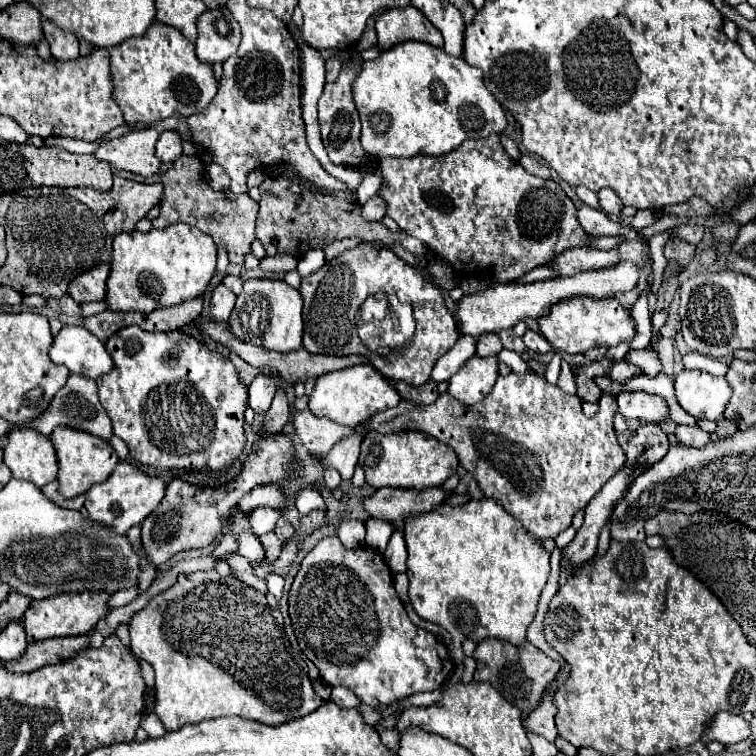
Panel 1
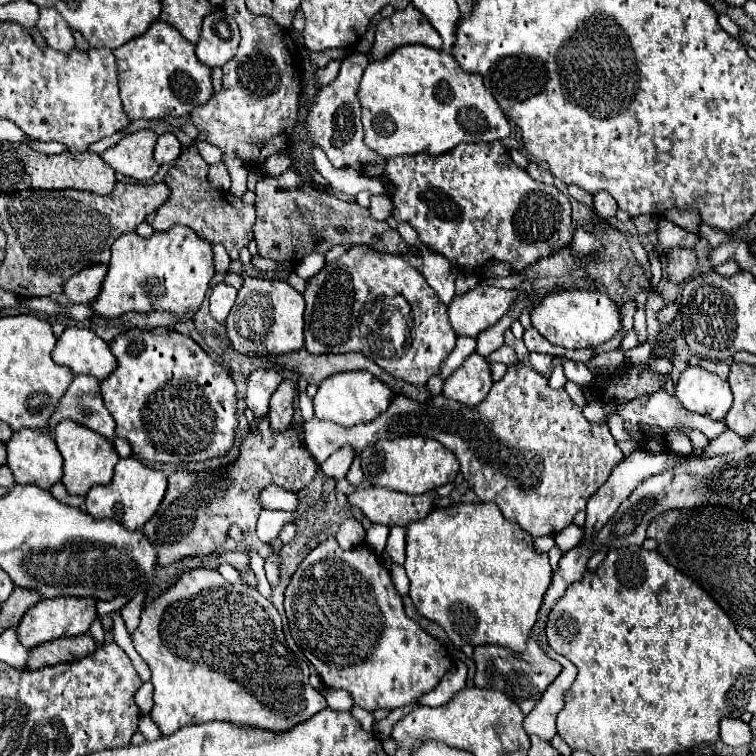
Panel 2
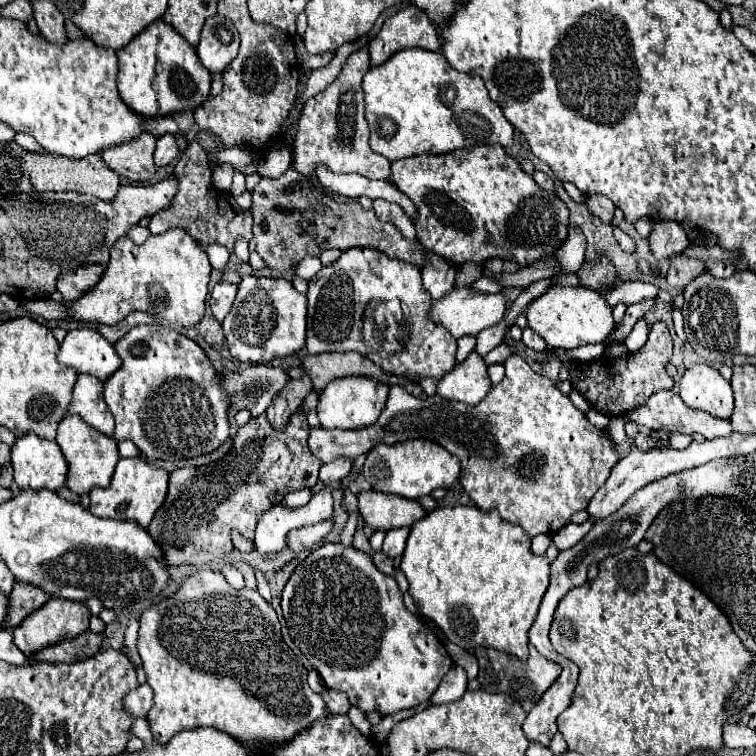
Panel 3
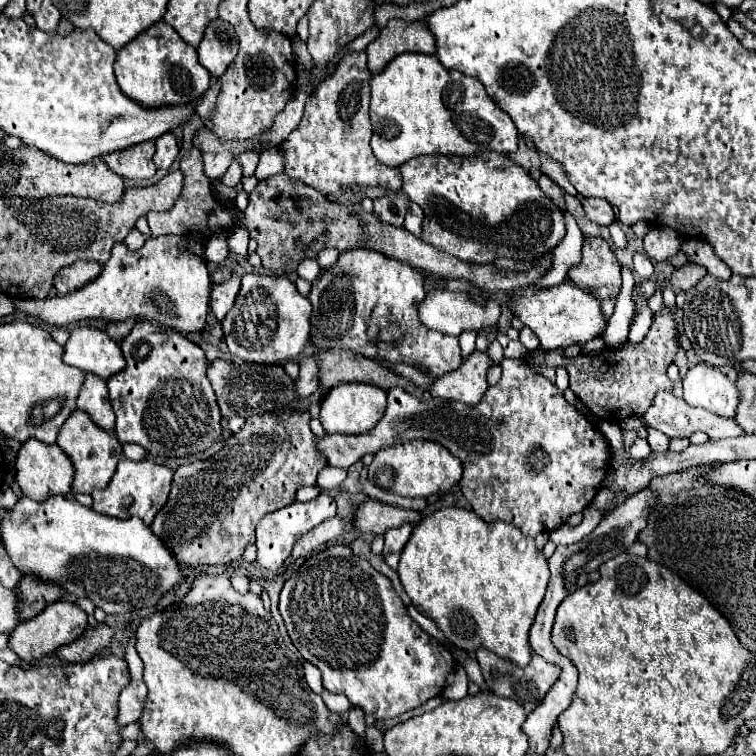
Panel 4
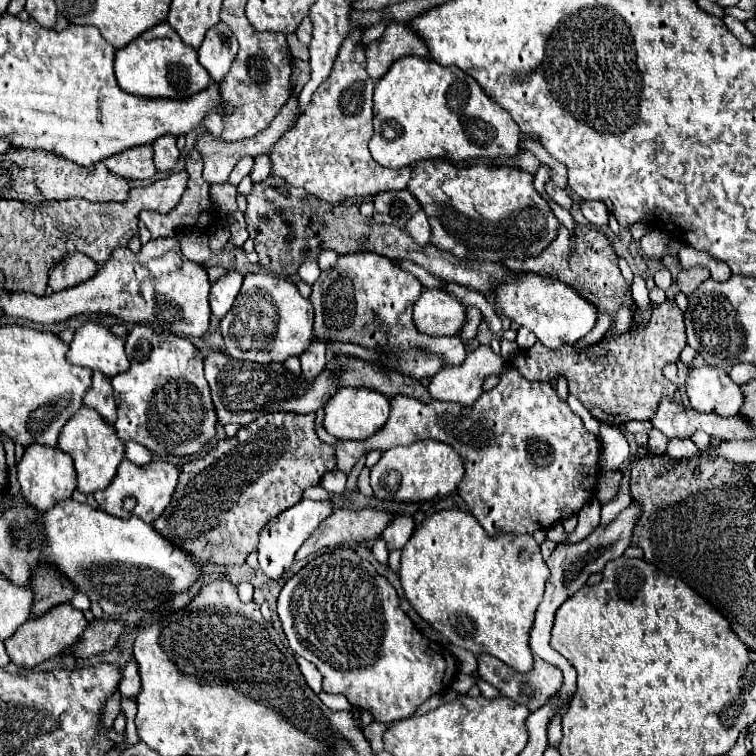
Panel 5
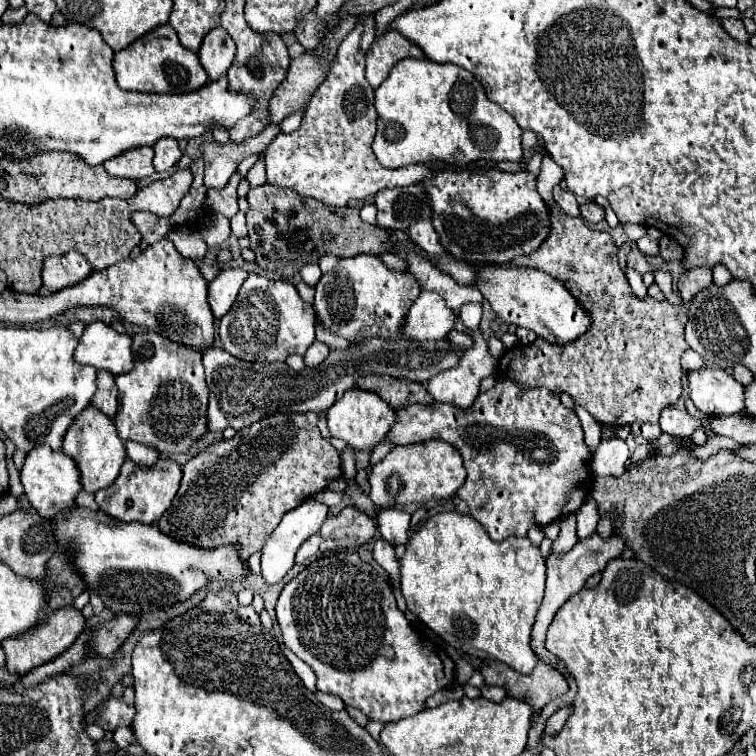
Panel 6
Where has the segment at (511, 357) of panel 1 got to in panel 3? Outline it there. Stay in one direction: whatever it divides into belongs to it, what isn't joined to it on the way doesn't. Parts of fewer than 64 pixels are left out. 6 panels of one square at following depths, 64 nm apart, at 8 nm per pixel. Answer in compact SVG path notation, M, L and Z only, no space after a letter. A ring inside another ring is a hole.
M500 344L498 348L494 348L492 352L489 352L485 357L484 361L487 365L491 364L504 364L506 362L506 358L512 354L512 350L510 350L510 346L508 344Z

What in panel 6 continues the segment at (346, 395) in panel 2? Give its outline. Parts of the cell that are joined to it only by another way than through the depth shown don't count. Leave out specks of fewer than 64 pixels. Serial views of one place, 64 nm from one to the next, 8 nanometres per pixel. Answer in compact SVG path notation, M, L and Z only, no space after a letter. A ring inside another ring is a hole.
M352 388L350 392L344 392L342 398L338 398L328 410L326 410L326 420L328 420L328 430L334 438L344 440L356 450L366 450L372 452L388 434L396 420L396 412L388 408L388 404L376 396L374 392L366 392L360 388Z

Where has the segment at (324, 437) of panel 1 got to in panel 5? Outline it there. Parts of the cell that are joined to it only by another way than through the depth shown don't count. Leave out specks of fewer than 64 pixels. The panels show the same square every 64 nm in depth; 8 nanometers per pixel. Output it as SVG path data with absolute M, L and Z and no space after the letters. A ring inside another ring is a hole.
M504 364L500 382L496 388L484 392L474 406L460 406L456 402L420 402L410 396L390 398L390 420L386 420L378 436L370 436L366 444L354 444L352 440L338 440L334 444L334 456L338 470L350 474L358 458L370 450L388 450L392 446L408 446L416 440L438 440L452 446L464 462L464 480L458 484L460 496L466 500L470 512L478 518L484 530L494 536L496 530L514 534L534 534L536 530L546 530L578 514L580 508L590 502L596 494L596 482L600 476L600 442L590 434L580 416L570 410L566 400L560 400L554 386L548 382L530 382L512 368Z

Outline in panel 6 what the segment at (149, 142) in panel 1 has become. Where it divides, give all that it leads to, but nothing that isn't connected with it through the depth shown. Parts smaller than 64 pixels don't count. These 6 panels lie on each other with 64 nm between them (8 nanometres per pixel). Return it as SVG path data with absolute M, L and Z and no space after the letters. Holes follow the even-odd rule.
M150 146L130 148L130 150L110 158L110 160L106 160L104 168L112 176L140 180L140 178L148 178L154 174L152 158L154 158L154 150Z

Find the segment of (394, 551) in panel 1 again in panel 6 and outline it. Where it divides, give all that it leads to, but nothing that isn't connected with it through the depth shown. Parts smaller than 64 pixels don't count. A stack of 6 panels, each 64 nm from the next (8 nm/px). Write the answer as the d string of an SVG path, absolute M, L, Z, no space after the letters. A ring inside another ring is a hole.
M382 510L378 514L378 530L380 536L392 546L406 544L410 538L410 514L402 510Z

